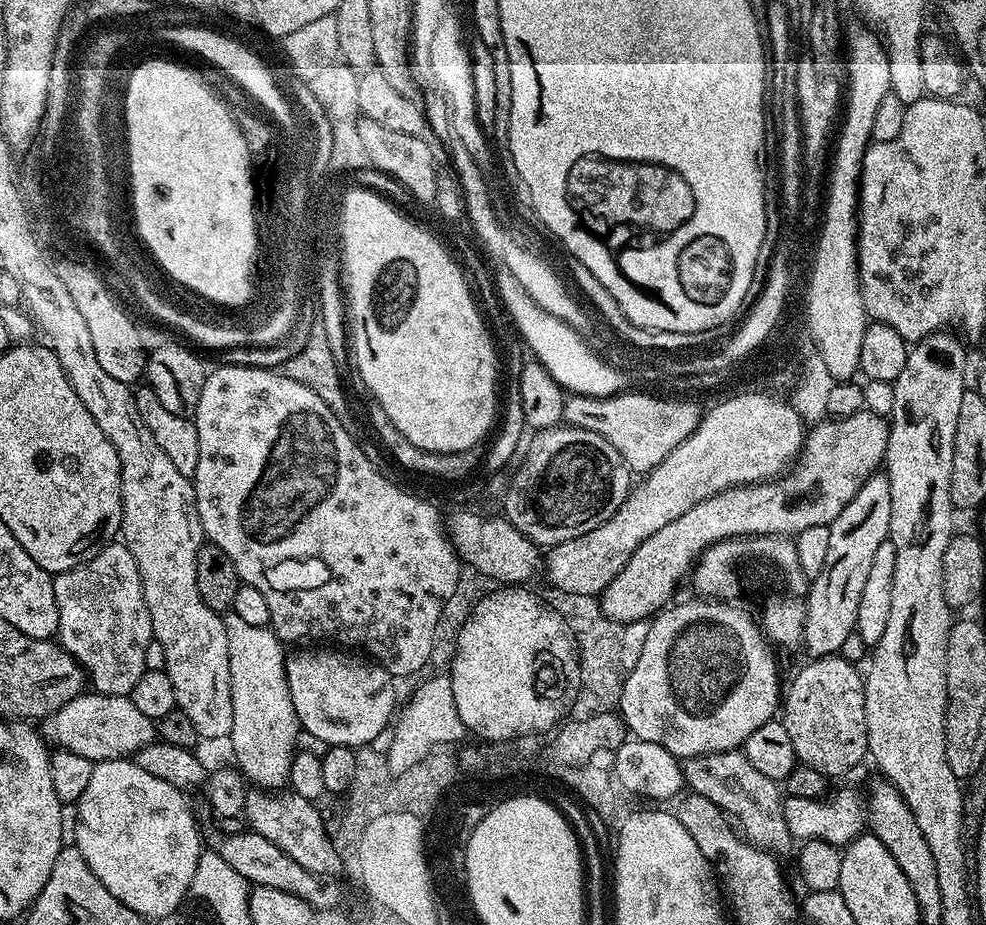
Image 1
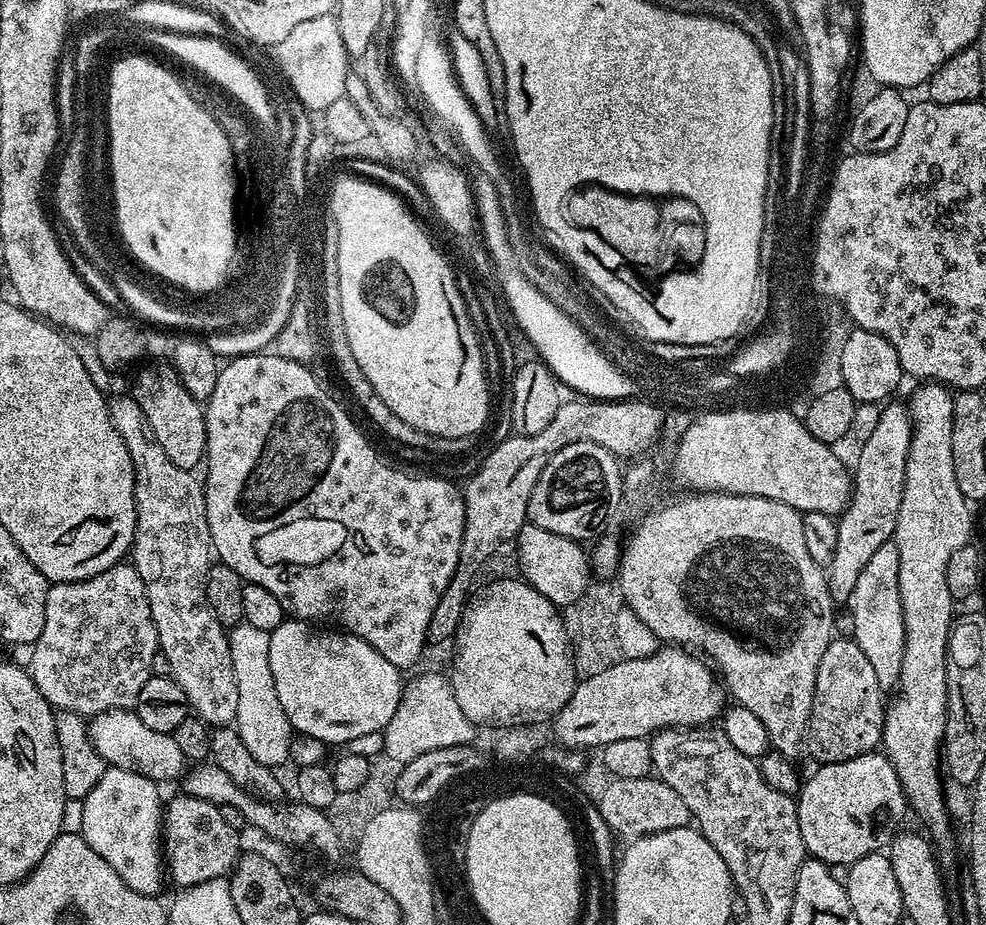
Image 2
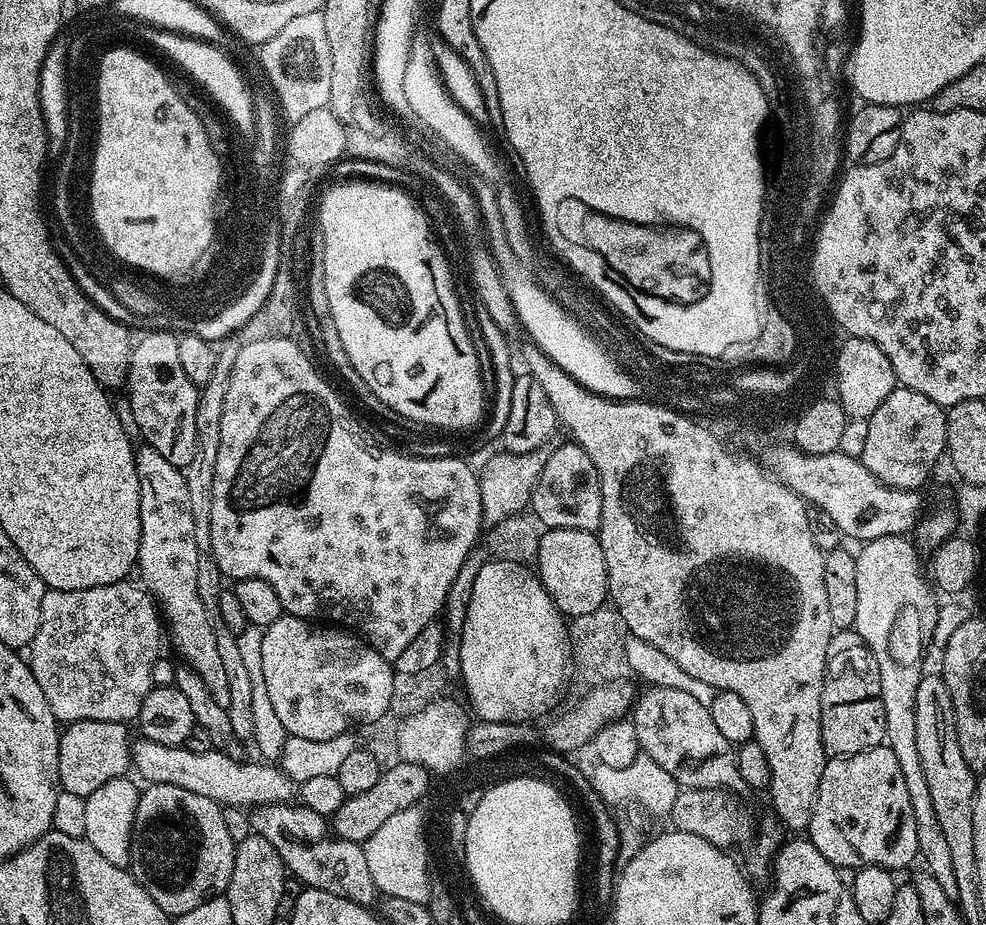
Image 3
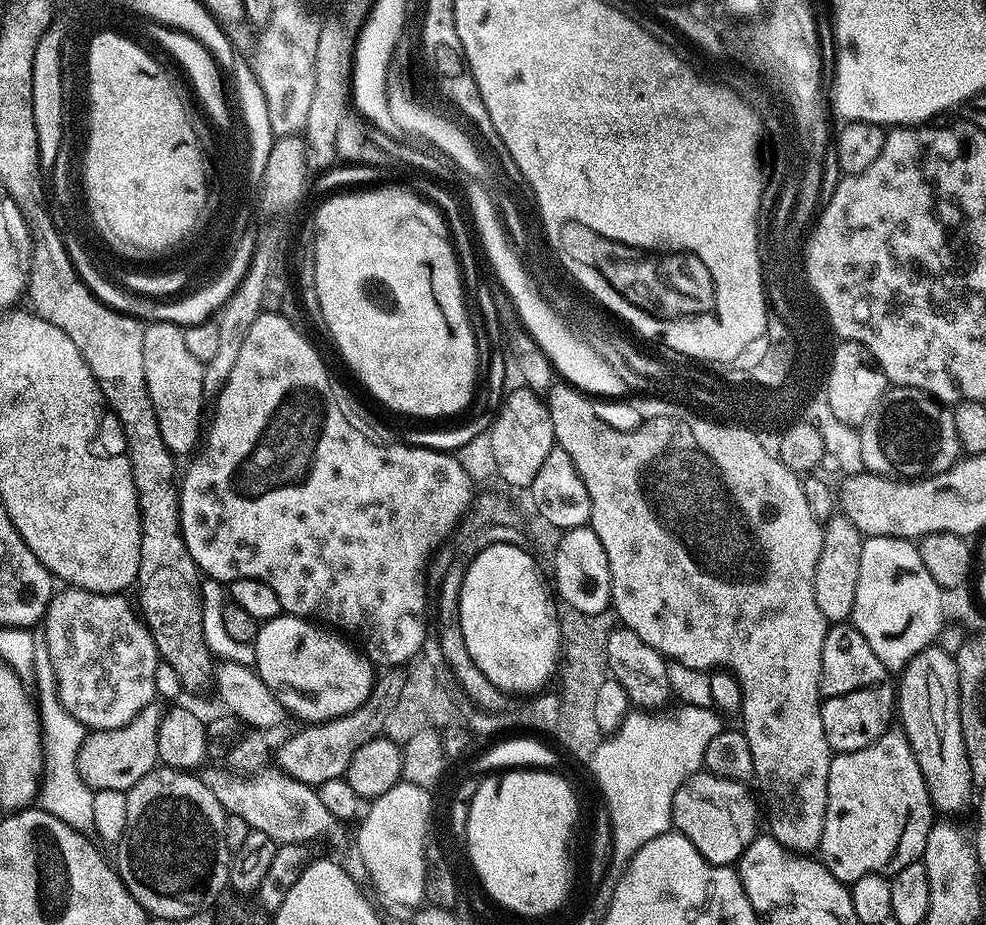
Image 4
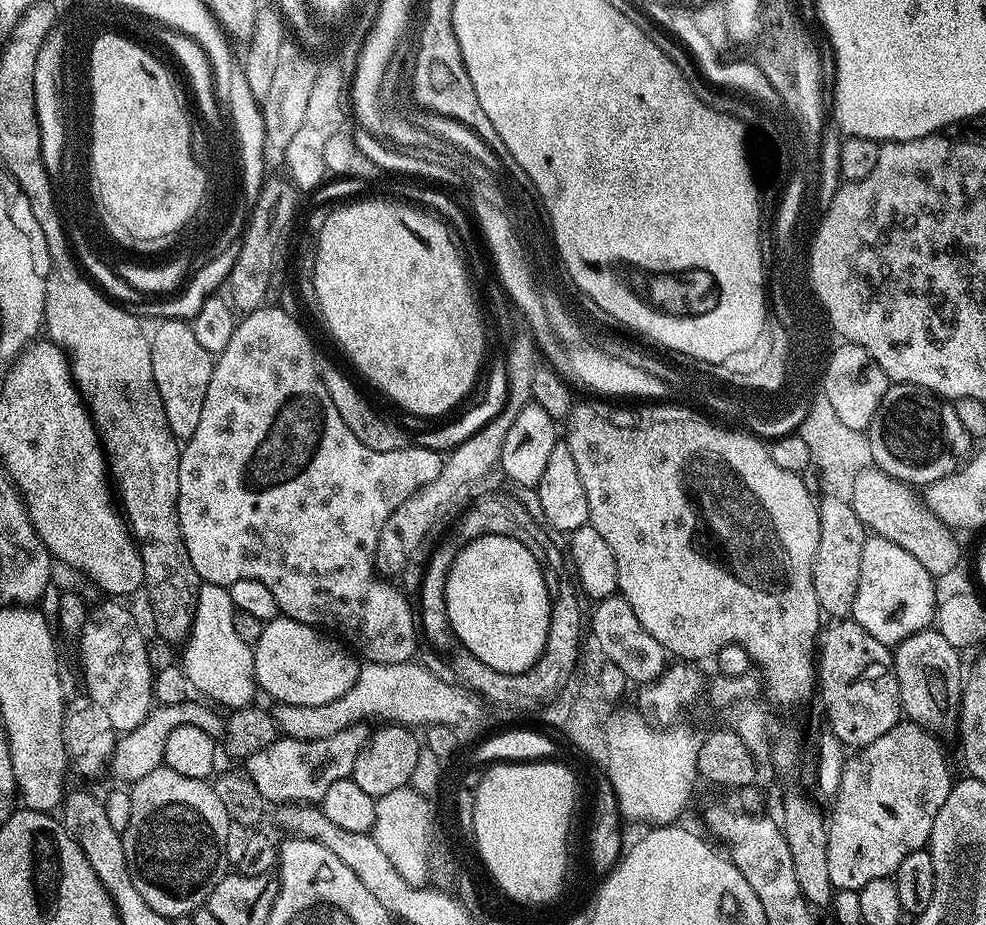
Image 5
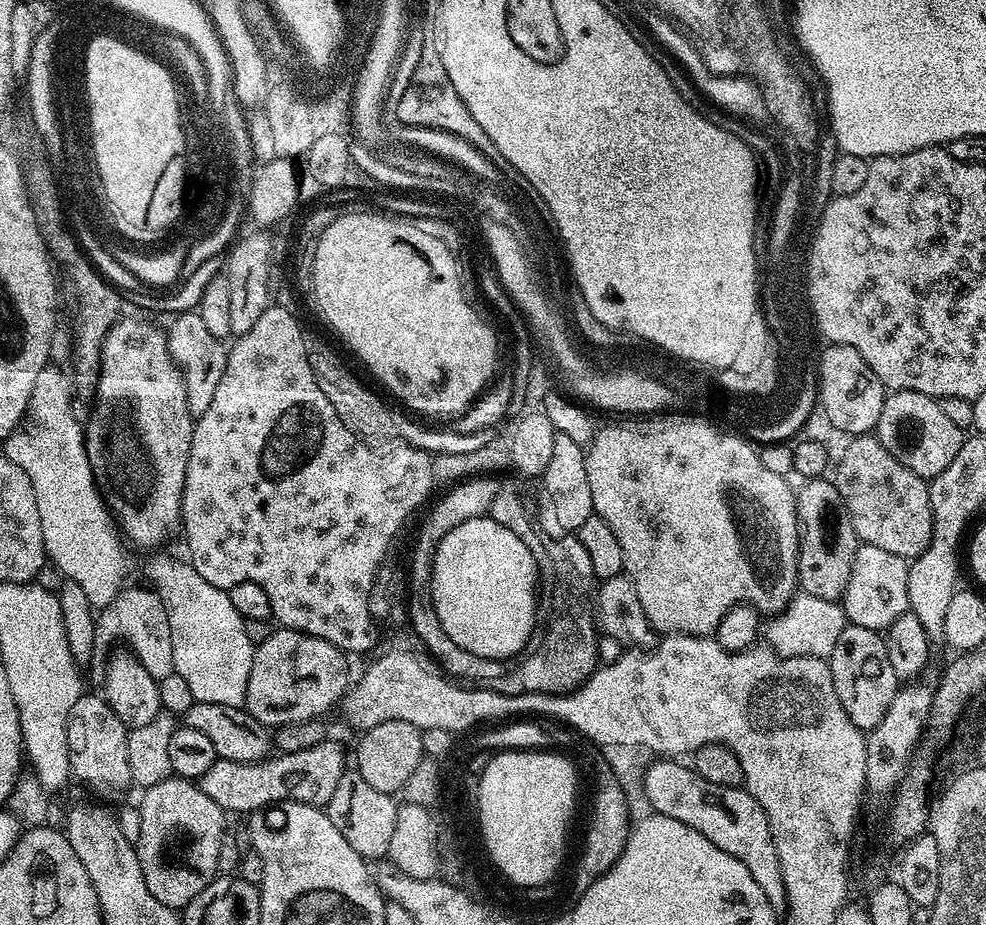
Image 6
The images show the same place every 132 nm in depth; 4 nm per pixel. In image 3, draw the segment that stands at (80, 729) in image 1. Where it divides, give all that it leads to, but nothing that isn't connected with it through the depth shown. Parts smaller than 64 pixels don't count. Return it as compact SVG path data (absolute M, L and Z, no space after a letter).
M137 739L132 745L132 768L148 784L182 786L190 794L202 794L218 805L232 804L251 810L261 804L283 804L294 796L294 783L283 769L268 762L239 764L241 761L227 752L213 750L198 754L186 746L162 745L161 742Z

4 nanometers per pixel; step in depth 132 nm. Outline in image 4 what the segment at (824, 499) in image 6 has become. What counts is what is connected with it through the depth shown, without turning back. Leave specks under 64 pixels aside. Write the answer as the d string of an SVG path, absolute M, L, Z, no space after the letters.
M835 514L823 525L822 554L814 570L814 602L822 610L829 625L845 623L854 610L854 594L858 594L858 570L862 567L865 537L842 514Z

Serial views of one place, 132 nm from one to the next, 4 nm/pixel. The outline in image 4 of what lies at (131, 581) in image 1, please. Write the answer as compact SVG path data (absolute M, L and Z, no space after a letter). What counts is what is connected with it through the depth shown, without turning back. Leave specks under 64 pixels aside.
M71 586L57 591L48 603L48 613L42 621L50 661L57 678L57 696L66 708L88 730L126 726L146 705L157 699L154 690L154 670L158 663L156 643L139 611L124 594L87 592Z

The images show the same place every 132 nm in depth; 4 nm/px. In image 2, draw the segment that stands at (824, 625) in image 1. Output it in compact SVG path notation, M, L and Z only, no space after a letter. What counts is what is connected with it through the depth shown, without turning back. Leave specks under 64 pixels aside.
M885 403L879 409L880 421L869 430L856 456L852 497L836 520L838 542L834 546L833 561L826 567L826 575L833 601L840 606L847 605L852 597L858 574L862 574L866 562L870 562L870 554L876 553L878 546L889 543L896 535L898 510L902 510L902 490L906 482L906 462L912 441L912 414L903 403L892 403Z

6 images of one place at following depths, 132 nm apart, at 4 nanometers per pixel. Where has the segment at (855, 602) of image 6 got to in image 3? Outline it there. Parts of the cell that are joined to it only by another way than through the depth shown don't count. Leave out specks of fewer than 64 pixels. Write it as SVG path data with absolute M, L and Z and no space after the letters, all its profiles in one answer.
M907 535L874 538L858 552L858 614L854 630L878 660L882 710L886 710L884 738L886 747L894 750L894 758L898 758L902 778L906 778L910 807L914 809L914 826L918 826L919 859L924 859L928 866L927 875L933 876L938 886L946 890L946 898L956 901L958 882L954 878L950 845L942 835L938 814L934 814L926 774L922 774L922 761L918 759L918 734L914 730L914 706L922 675L920 655L924 652L924 631L932 624L933 589L925 573L924 576L920 573L917 545L908 539Z

